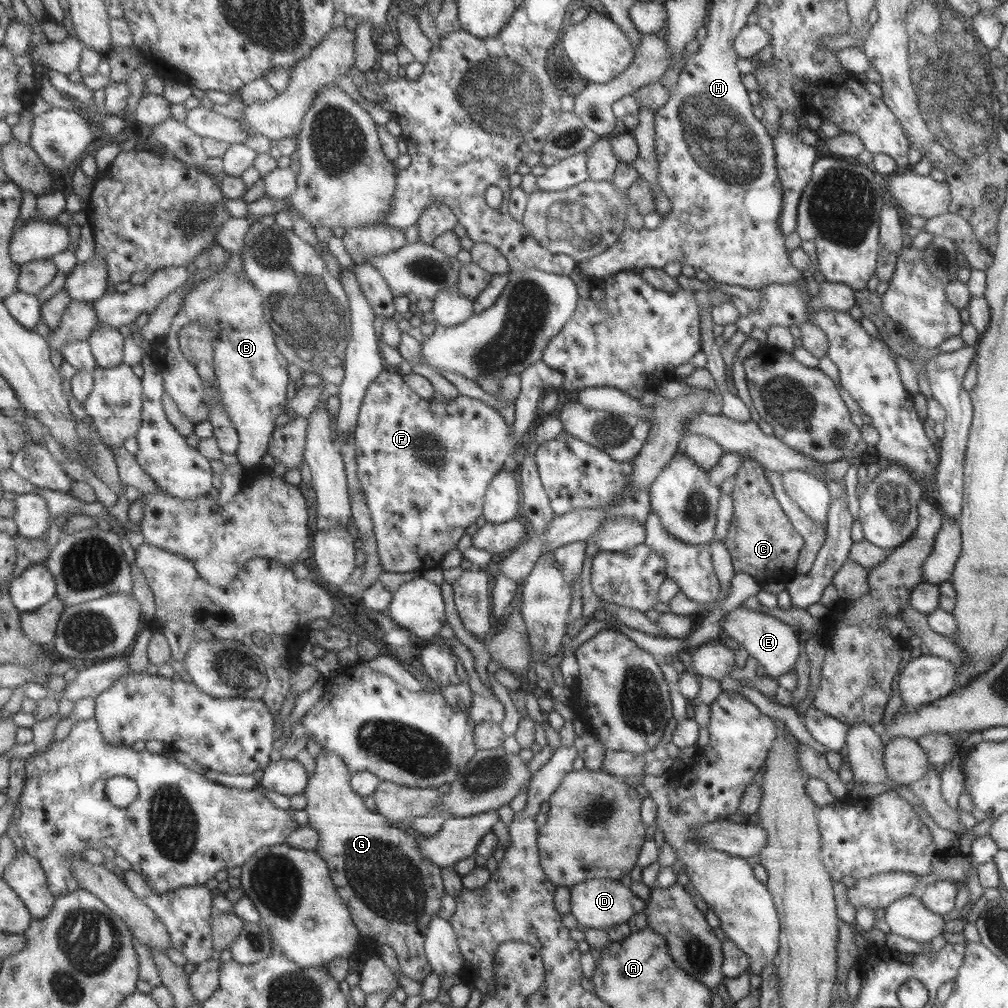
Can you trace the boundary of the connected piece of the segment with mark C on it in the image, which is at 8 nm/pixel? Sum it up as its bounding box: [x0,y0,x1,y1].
[724,458,803,584]

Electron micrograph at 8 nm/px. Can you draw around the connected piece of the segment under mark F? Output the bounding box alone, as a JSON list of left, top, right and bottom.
[355,360,563,574]

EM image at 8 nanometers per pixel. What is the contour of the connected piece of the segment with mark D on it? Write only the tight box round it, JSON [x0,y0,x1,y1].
[570,878,645,930]

